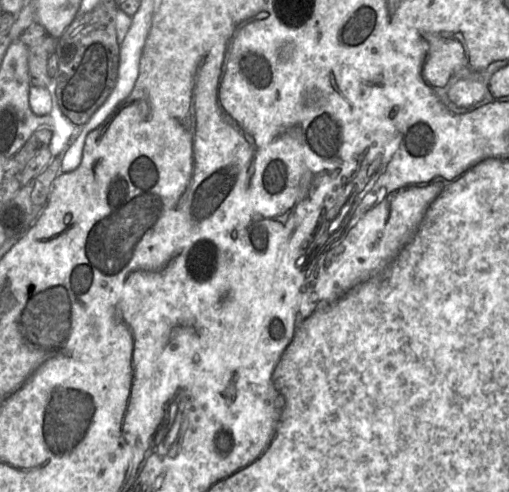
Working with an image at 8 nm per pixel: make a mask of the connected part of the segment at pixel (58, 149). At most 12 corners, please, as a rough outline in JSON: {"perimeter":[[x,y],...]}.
{"perimeter":[[56,98],[49,113],[52,138],[48,150],[61,157],[82,126],[71,123]]}

